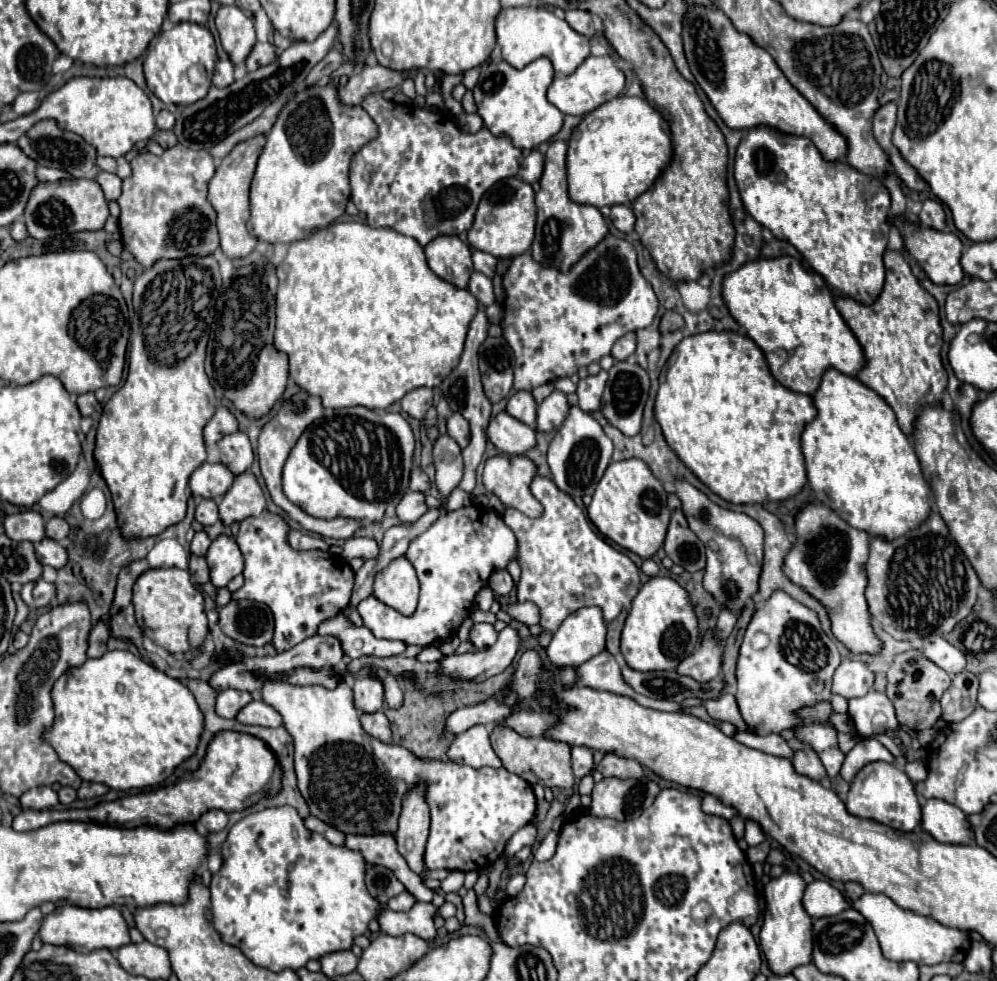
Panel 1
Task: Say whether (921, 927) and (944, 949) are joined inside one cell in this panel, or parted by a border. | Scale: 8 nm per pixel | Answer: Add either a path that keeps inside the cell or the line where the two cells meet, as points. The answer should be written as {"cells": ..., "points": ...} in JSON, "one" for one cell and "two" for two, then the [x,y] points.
{"cells":"one","points":[[936,940]]}

